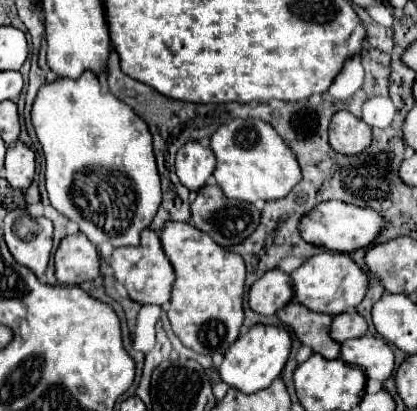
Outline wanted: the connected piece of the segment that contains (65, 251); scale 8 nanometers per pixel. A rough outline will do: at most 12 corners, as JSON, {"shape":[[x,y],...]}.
{"shape":[[81,232],[53,258],[59,284],[99,276],[99,252]]}

